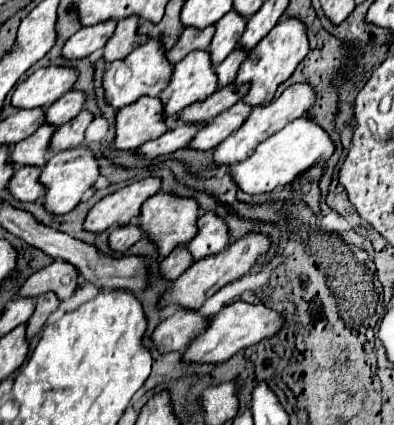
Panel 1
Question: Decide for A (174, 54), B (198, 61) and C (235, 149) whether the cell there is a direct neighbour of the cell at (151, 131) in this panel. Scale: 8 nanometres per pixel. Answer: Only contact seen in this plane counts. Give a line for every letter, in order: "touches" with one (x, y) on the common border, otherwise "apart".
A: apart
B: touches (162, 107)
C: apart

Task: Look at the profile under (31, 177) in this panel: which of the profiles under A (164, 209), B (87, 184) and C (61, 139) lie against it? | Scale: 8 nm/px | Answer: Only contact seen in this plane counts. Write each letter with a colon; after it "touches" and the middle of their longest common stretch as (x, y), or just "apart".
A: apart
B: touches (42, 184)
C: apart

